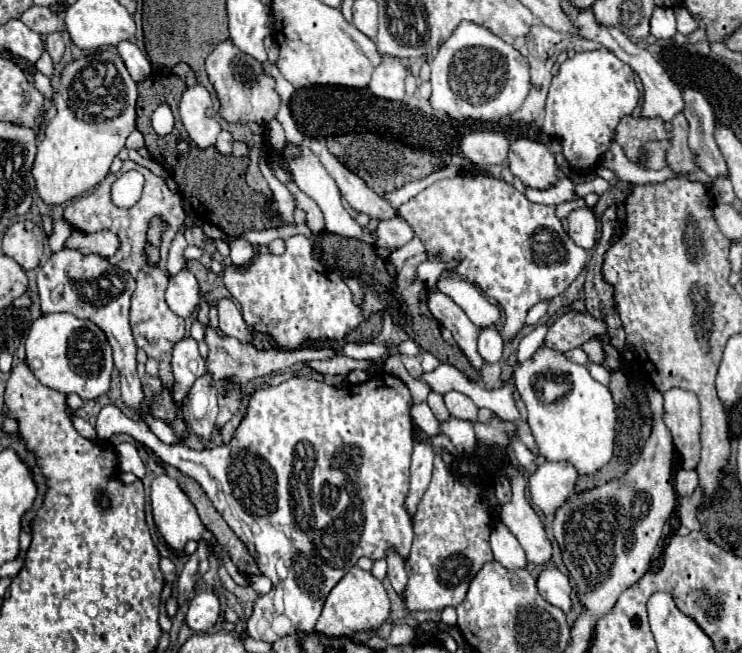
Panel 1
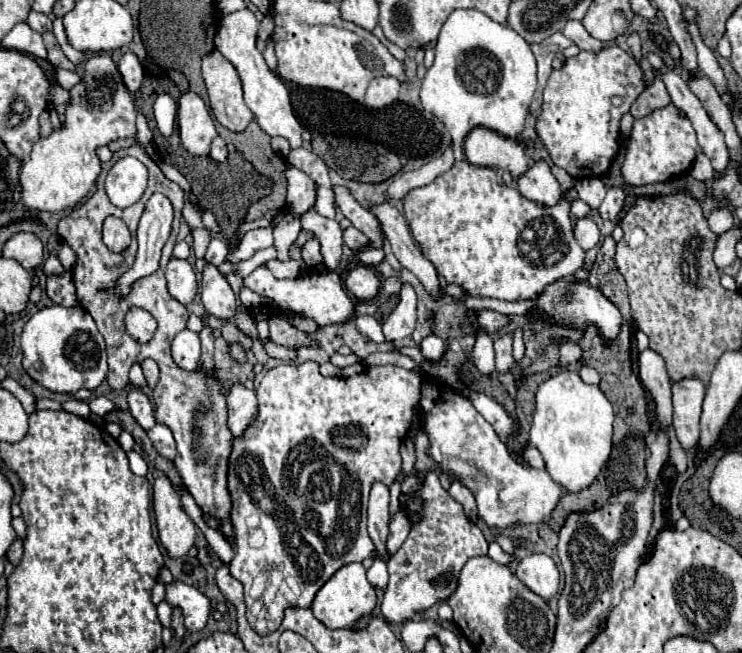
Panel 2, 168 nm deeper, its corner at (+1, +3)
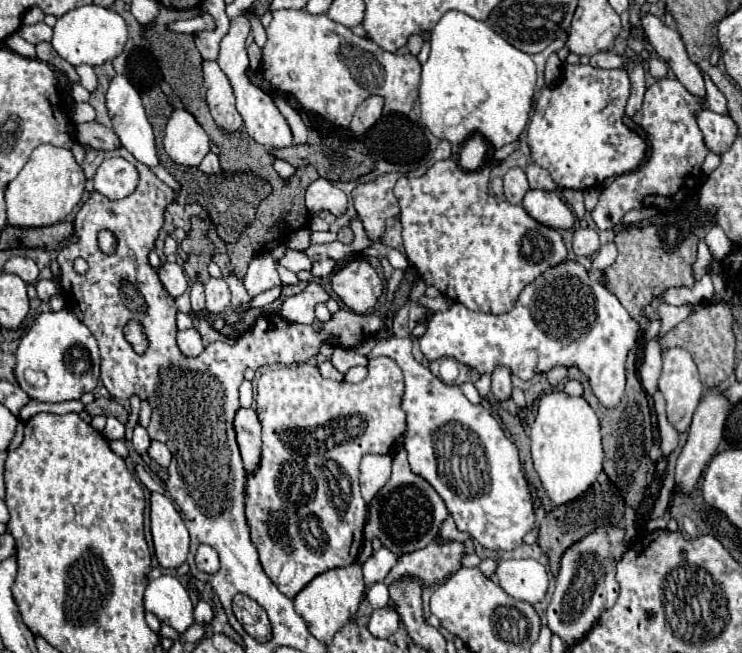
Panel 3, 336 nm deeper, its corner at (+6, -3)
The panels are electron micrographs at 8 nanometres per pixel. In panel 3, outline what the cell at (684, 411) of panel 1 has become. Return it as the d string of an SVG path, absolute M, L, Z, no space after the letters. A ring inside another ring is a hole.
M666 348L662 352L662 374L658 382L666 398L668 422L684 432L702 396L702 382L692 356L684 348Z

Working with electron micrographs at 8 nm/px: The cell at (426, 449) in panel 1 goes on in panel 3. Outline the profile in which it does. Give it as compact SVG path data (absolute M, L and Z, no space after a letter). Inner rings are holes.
M380 548L378 552L374 552L372 558L364 562L364 586L366 586L364 592L368 592L368 588L376 582L384 582L384 578L388 576L388 572L396 562L398 558L388 548Z

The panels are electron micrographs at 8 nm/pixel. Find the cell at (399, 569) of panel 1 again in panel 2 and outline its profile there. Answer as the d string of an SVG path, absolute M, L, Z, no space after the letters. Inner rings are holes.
M375 484L369 496L369 536L377 548L381 560L389 560L391 554L387 550L389 538L389 488L383 484Z

